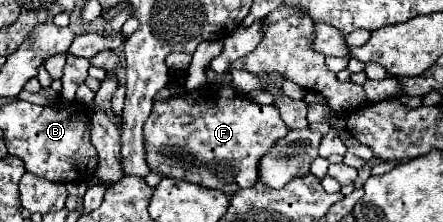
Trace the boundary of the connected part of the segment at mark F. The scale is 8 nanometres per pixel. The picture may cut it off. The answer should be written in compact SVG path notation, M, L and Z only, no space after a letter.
M204 84L186 96L174 96L162 102L154 102L152 114L144 124L144 150L146 164L150 172L162 178L186 180L204 188L220 190L224 194L234 194L242 188L252 188L258 182L260 158L270 152L270 148L288 134L284 120L276 106L254 104L248 96L238 92L232 84Z

